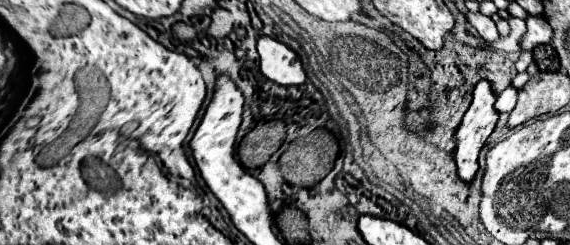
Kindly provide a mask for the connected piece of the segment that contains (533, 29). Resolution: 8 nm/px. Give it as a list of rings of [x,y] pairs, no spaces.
[[[527,16],[527,32],[523,34],[519,46],[523,50],[533,50],[535,46],[541,46],[541,44],[551,44],[551,38],[553,38],[553,30],[551,26],[547,24],[545,18],[541,16]]]

